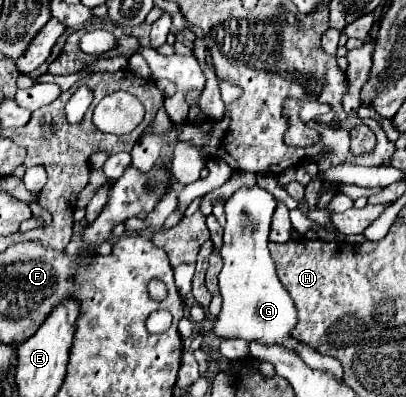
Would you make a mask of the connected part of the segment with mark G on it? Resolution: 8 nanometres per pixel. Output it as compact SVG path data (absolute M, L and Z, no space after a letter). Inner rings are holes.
M241 187L225 203L227 223L223 233L223 247L219 249L223 257L223 269L219 273L223 307L217 319L213 321L213 333L219 339L243 339L247 343L257 341L265 345L285 347L289 351L295 351L309 367L329 371L337 379L343 379L343 369L339 361L321 355L313 347L293 337L293 329L297 325L297 309L291 295L287 295L287 289L281 285L275 273L275 263L267 249L271 217L275 207L277 199L261 187Z

